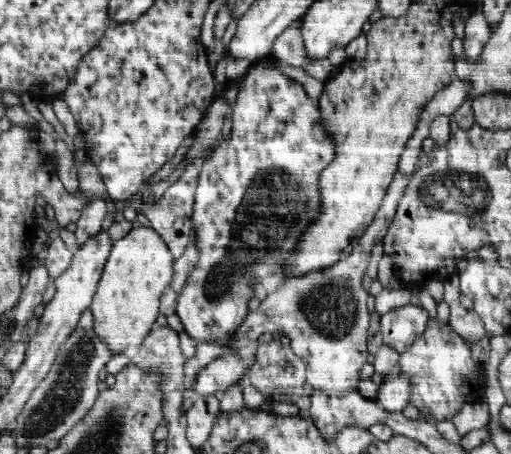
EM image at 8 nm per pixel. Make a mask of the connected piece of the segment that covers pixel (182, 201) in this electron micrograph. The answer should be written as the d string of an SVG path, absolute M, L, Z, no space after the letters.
M189 165L189 167L185 167L185 171L179 175L179 179L177 179L177 181L164 192L163 196L158 201L145 204L141 209L139 209L139 193L132 195L128 199L129 207L133 207L137 214L145 215L145 217L149 219L151 227L159 233L159 236L163 238L163 242L167 243L167 248L169 248L171 256L173 256L175 260L185 254L186 248L190 243L195 188L197 188L199 183L199 173L201 173L201 169L197 169L197 165Z

